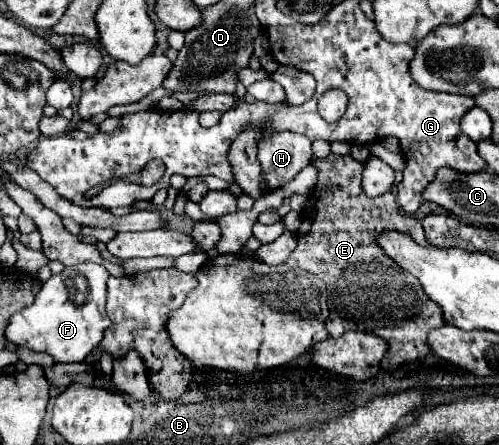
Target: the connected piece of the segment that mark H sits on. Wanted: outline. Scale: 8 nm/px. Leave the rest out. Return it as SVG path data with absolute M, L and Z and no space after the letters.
M277 132L257 144L257 158L263 170L263 190L275 192L291 182L311 162L311 140L295 132Z

